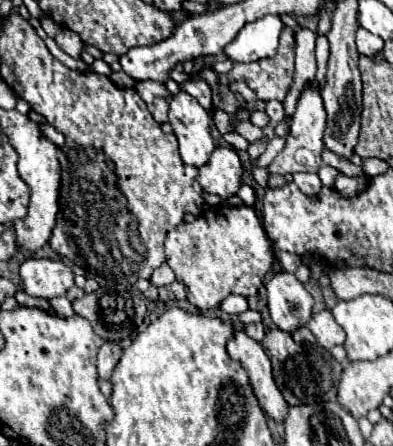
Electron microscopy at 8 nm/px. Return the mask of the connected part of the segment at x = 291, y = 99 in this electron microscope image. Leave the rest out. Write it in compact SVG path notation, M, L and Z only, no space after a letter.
M300 29L296 33L296 73L294 73L294 81L286 93L286 99L282 101L284 117L292 117L302 89L306 87L306 83L314 81L314 75L316 75L314 41L316 41L316 33L310 29Z

